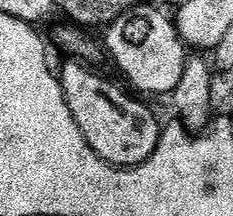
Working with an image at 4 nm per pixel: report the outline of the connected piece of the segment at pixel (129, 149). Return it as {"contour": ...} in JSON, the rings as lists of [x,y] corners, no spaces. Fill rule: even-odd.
{"contour":[[[69,59],[64,63],[66,65],[62,67],[61,73],[59,69],[61,90],[65,96],[67,107],[75,119],[75,123],[79,123],[79,131],[83,131],[83,139],[87,139],[91,151],[95,151],[95,155],[102,157],[107,164],[118,167],[141,165],[147,159],[151,159],[161,138],[163,125],[162,122],[157,122],[156,115],[140,101],[142,98],[134,95],[128,88],[120,89],[115,82],[100,77],[97,71],[82,62]]]}

